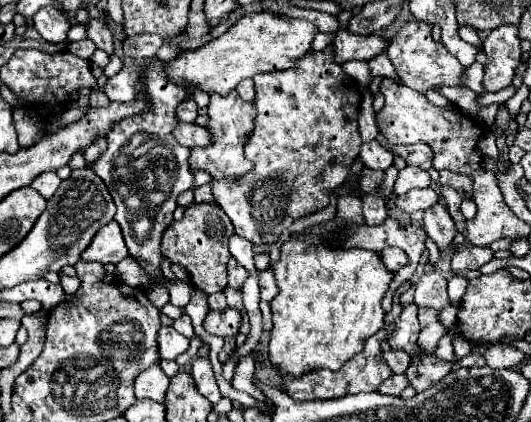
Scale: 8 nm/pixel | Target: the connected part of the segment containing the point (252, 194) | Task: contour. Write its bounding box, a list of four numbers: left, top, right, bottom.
[212,47,362,245]

